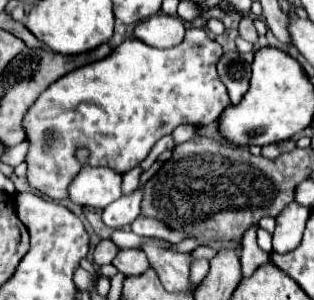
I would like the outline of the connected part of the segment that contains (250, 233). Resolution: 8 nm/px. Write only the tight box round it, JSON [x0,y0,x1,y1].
[241,226,269,278]

